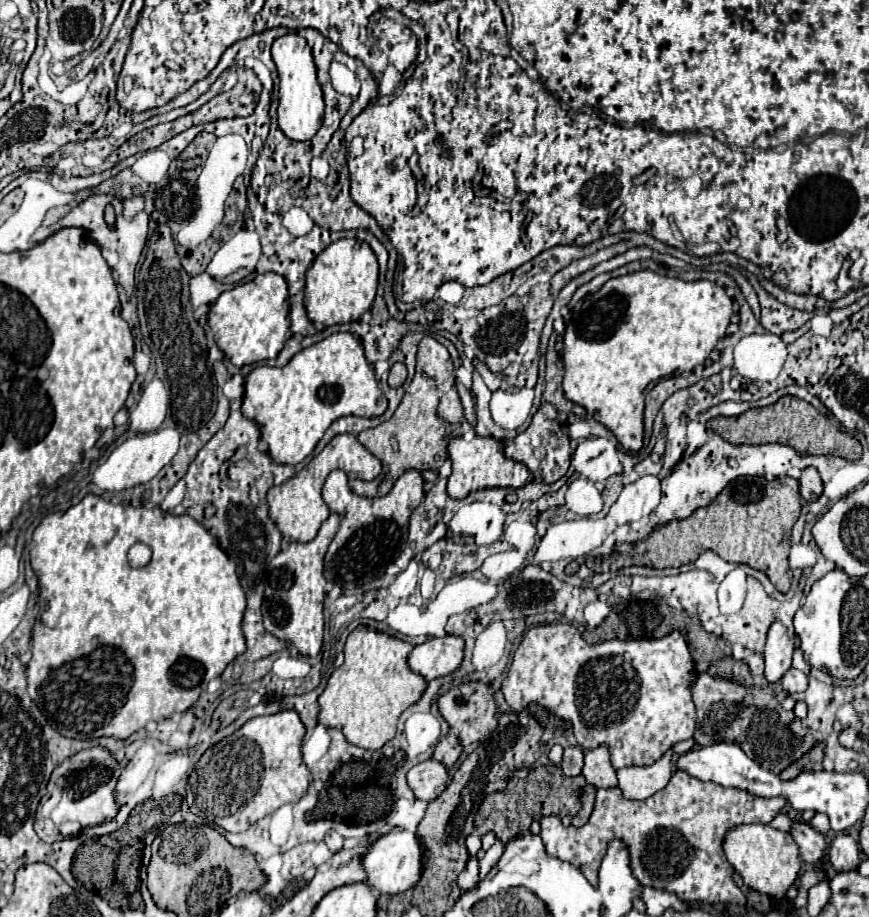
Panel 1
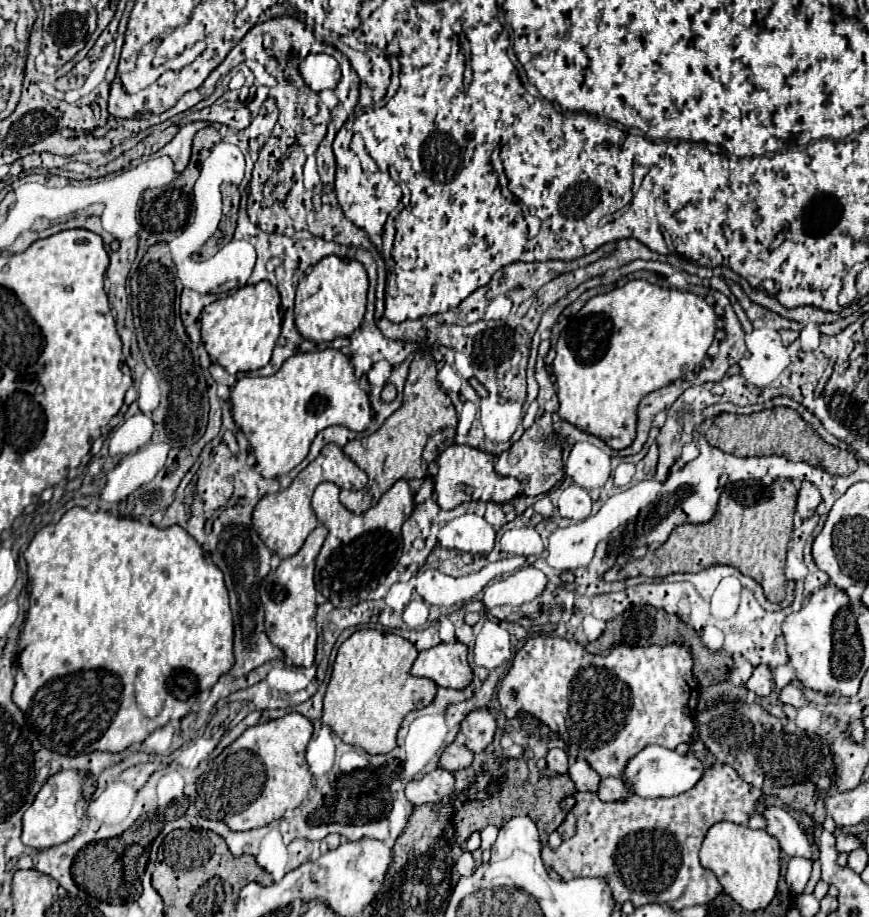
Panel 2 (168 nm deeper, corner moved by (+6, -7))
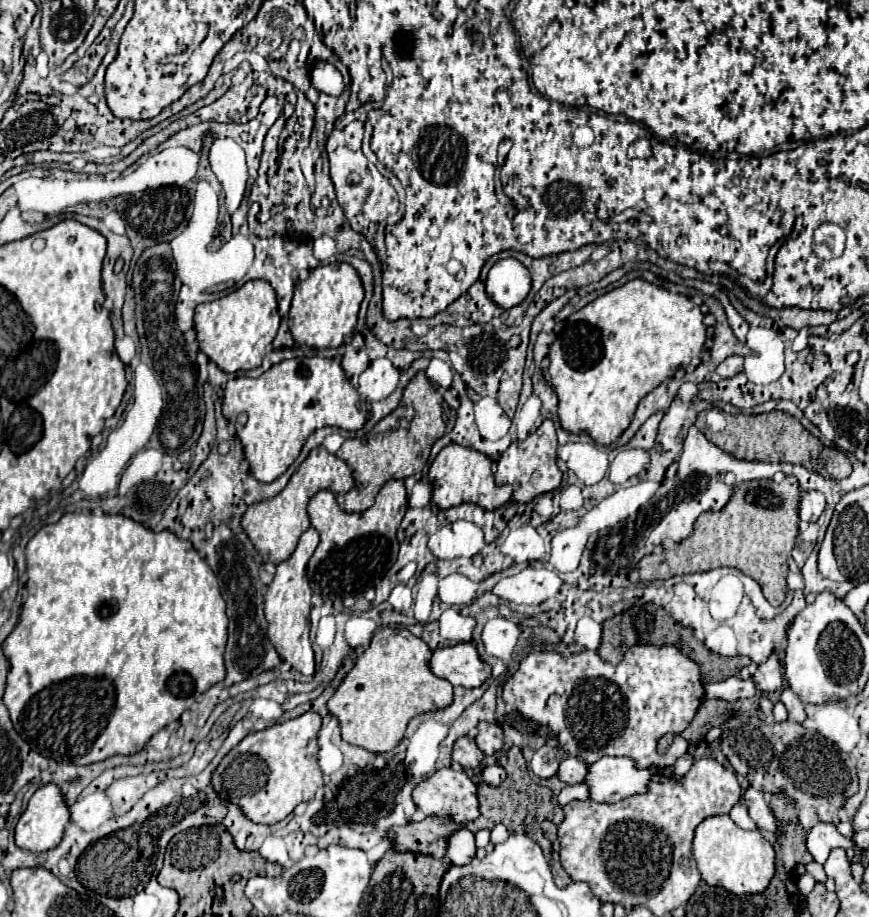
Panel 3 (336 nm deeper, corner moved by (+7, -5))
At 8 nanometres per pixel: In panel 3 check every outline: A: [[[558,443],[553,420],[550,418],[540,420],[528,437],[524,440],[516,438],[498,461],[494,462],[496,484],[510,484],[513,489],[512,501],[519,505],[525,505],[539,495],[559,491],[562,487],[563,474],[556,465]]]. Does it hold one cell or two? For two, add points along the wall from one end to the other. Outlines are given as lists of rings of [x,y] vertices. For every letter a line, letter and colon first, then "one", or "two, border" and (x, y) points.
A: one

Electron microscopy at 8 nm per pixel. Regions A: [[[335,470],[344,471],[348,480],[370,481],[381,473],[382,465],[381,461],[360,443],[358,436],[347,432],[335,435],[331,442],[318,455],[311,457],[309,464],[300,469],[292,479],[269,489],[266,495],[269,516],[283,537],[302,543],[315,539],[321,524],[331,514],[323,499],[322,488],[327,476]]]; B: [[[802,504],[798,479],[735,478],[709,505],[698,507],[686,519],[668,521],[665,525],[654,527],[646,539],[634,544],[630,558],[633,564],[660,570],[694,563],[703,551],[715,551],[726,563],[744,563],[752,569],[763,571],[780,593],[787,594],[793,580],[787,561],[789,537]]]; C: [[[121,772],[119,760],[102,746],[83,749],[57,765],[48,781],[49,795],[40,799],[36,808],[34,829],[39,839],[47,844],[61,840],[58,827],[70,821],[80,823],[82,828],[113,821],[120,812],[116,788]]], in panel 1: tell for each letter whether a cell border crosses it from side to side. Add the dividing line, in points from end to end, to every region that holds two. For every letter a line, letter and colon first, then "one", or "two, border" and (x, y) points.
A: one
B: one
C: one

